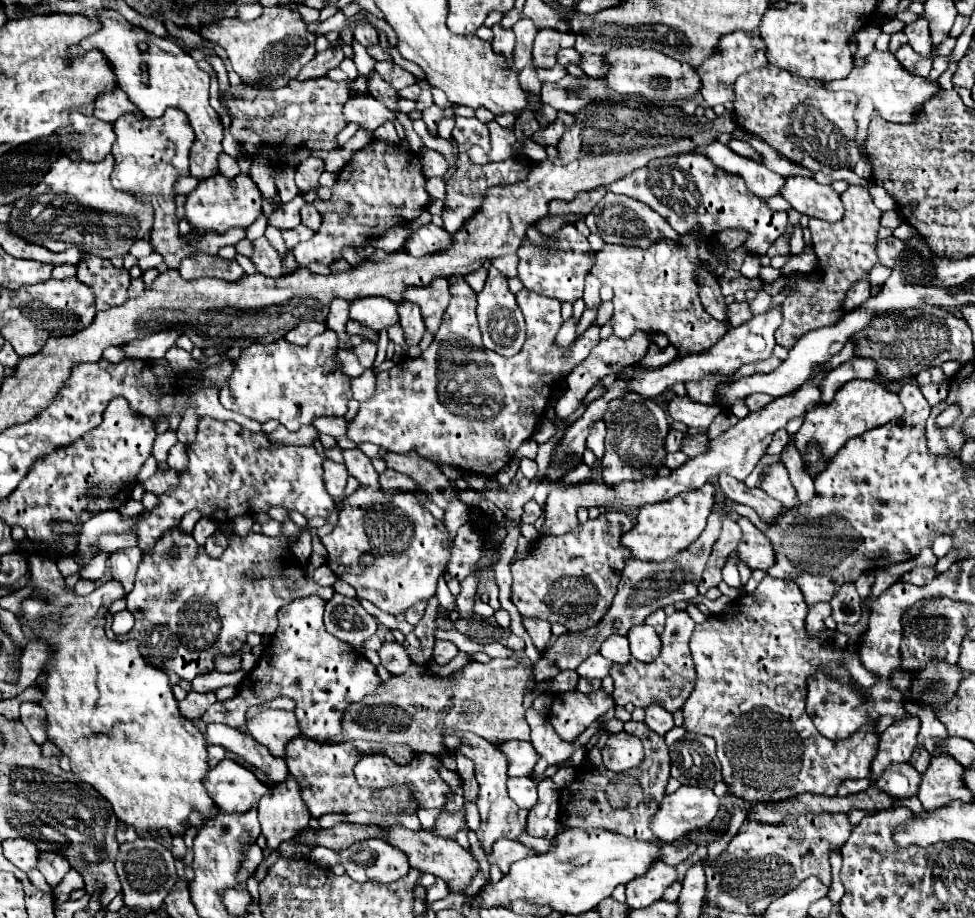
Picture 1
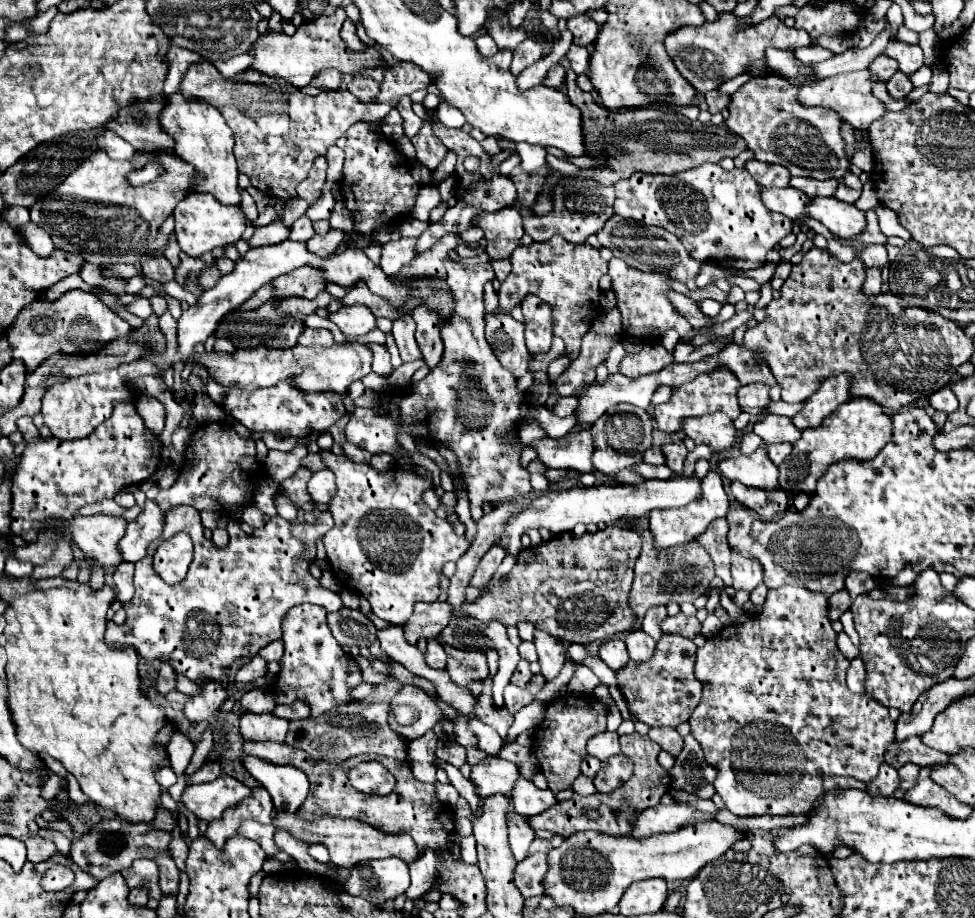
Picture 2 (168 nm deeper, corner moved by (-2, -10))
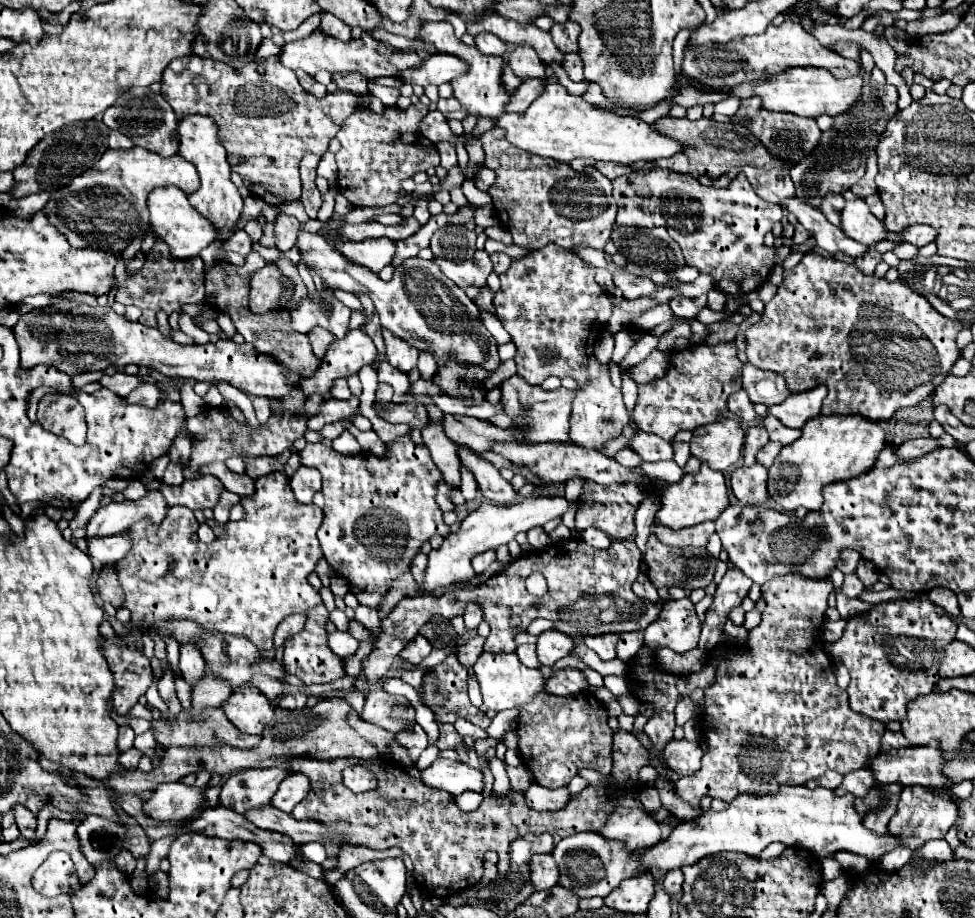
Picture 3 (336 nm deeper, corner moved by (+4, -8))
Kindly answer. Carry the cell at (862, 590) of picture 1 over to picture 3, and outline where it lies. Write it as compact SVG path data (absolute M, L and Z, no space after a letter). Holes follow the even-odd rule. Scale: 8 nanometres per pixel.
M928 594L916 598L890 600L858 612L846 620L844 634L838 642L826 644L830 658L840 660L852 680L848 686L850 708L880 722L906 718L906 706L914 698L932 692L944 650L944 634L954 636L956 622L934 604Z

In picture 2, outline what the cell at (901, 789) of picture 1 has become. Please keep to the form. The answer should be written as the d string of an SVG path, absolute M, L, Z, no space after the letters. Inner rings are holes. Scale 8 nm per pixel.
M882 764L876 780L866 782L866 792L872 796L892 796L892 792L898 788L898 772L890 764Z

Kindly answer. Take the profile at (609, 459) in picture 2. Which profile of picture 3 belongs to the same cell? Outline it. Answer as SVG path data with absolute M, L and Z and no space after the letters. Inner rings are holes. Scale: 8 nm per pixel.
M556 244L544 246L540 250L532 250L524 258L514 258L512 266L504 274L500 274L502 288L494 296L494 308L498 320L508 330L512 342L518 348L518 354L514 358L518 364L518 376L522 376L532 386L540 386L550 376L574 378L580 386L580 394L578 398L574 398L574 406L572 406L570 440L580 448L602 450L610 440L622 434L624 426L628 426L632 418L622 402L622 392L610 382L608 366L600 364L594 358L596 334L602 330L602 326L608 322L612 314L612 304L608 300L608 294L604 288L596 284L594 272L596 268L590 262L582 260L574 250Z

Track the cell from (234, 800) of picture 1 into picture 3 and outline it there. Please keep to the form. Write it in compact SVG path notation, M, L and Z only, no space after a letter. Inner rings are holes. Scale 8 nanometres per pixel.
M182 782L160 784L154 796L144 802L144 810L156 820L186 820L206 804L204 790Z

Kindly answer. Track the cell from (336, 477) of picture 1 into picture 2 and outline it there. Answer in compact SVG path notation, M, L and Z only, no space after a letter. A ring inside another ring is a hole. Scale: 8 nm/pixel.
M330 470L314 472L312 478L308 480L308 494L312 496L312 500L318 506L328 504L330 498L334 496L334 492L336 492L336 484L334 484L334 476Z

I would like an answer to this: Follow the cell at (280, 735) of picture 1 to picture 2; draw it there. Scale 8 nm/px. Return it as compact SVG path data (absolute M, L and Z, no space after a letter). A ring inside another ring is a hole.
M246 712L240 718L240 734L246 740L284 742L286 732L288 732L288 720L272 716L272 712L266 712L266 714Z

